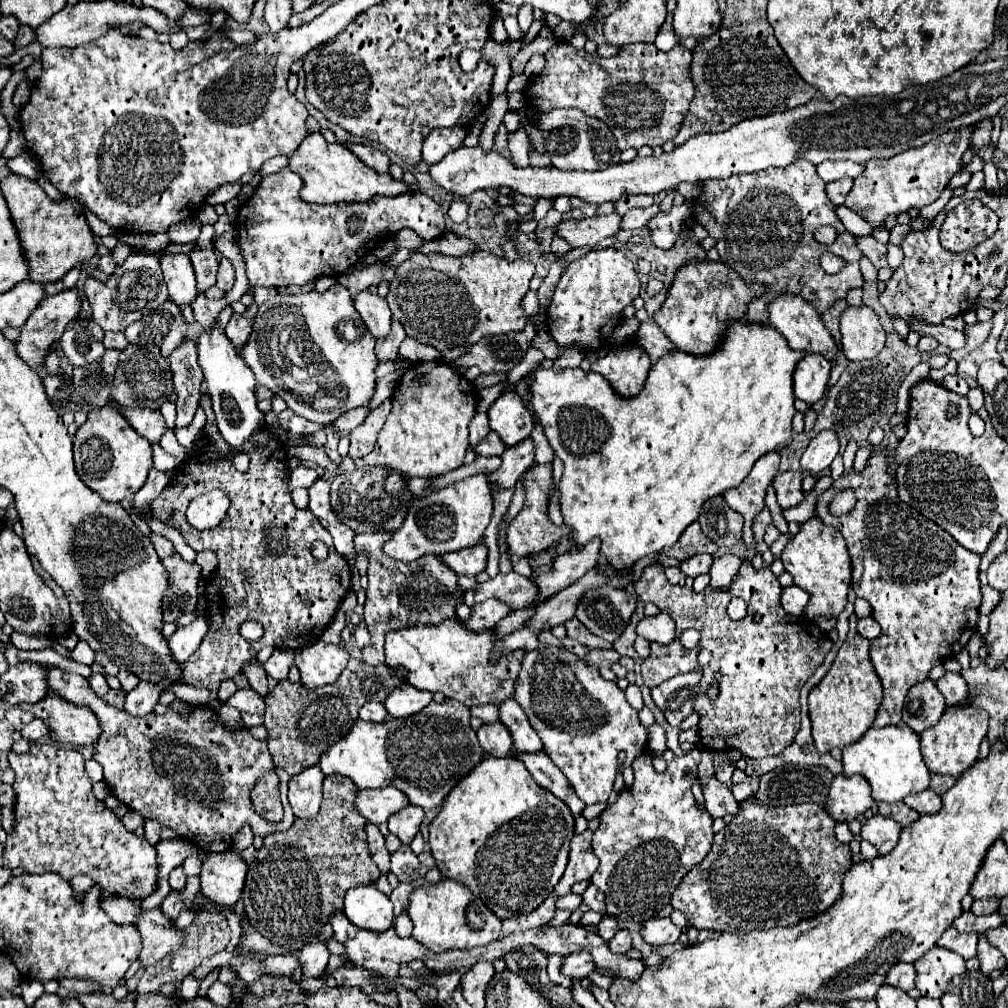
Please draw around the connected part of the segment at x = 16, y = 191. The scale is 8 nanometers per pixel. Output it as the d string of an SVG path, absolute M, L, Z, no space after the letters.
M9 174L1 180L1 190L7 200L11 218L17 226L19 240L29 264L29 278L39 284L61 280L71 268L97 254L97 240L85 220L85 214L73 200L51 200L43 188L29 178Z

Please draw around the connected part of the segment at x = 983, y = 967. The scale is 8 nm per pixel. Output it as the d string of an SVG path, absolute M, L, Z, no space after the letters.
M979 936L977 960L979 960L979 970L981 970L985 976L989 976L993 970L1003 970L1003 968L1005 968L1003 954L999 954L999 950L997 950L995 946L991 946L985 936Z

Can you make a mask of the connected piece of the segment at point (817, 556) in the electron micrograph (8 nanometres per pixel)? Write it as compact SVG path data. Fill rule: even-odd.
M811 518L809 522L801 524L799 534L787 544L781 554L785 570L793 576L793 584L809 592L809 602L803 614L807 618L815 616L839 616L847 604L849 584L851 584L851 558L845 546L843 536L837 528L825 526L819 518Z

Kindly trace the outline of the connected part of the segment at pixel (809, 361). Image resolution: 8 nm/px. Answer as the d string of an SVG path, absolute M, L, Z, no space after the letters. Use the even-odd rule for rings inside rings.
M809 354L801 358L793 374L795 396L807 404L821 400L829 382L829 372L831 372L831 364L823 356Z

